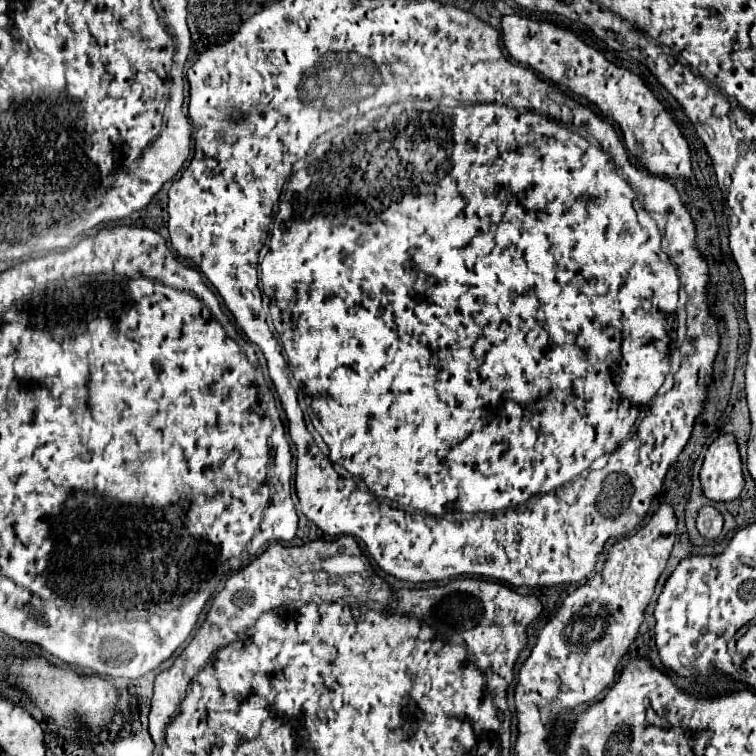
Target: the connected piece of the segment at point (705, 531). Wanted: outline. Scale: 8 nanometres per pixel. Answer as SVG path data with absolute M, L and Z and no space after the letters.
M711 504L703 506L699 510L699 516L697 516L697 530L703 538L717 540L717 536L723 530L723 516Z

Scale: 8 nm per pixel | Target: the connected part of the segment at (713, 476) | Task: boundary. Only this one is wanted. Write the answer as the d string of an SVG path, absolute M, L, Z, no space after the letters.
M721 434L709 446L699 478L703 494L711 502L733 502L741 496L745 480L735 436Z

